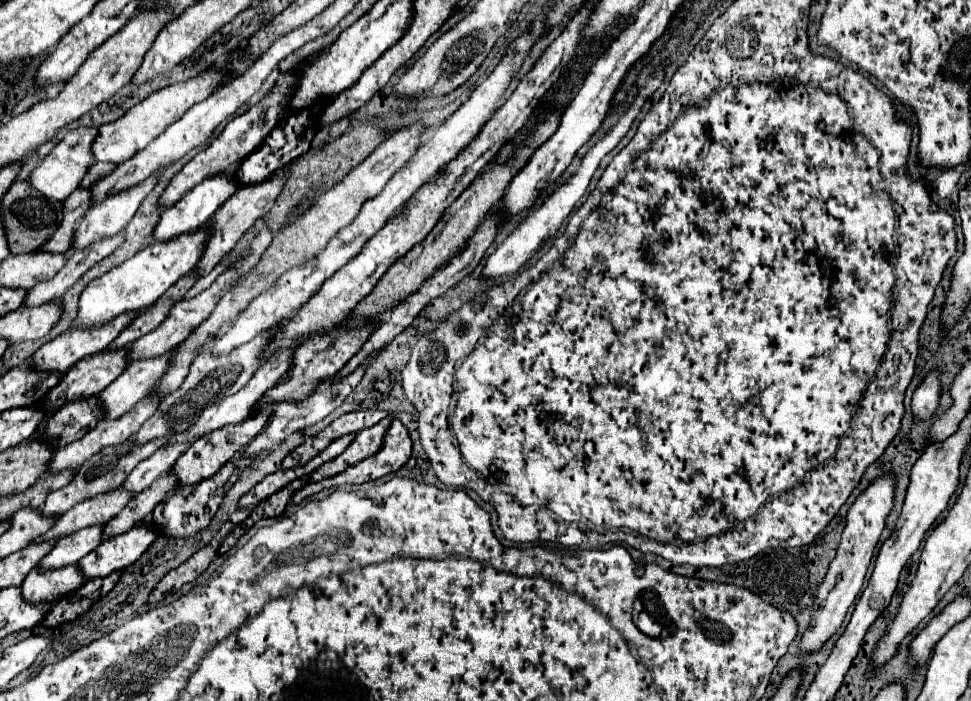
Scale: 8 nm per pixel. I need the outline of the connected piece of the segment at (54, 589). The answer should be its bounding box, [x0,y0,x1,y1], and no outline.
[23,566,85,604]

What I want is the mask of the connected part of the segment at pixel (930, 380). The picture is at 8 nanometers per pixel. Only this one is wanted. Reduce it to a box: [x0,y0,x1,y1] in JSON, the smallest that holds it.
[913,374,941,420]

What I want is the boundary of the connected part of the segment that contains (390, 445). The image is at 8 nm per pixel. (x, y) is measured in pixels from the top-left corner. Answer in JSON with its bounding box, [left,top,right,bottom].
[293,420,411,504]

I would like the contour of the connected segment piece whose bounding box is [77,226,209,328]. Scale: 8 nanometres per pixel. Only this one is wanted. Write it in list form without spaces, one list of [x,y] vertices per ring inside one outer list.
[[[203,226],[203,228],[197,228],[195,232],[179,234],[167,242],[149,244],[147,248],[137,252],[133,258],[125,260],[123,264],[119,264],[105,276],[93,280],[85,288],[79,300],[77,324],[93,328],[93,326],[111,322],[115,316],[123,312],[149,308],[159,296],[163,296],[163,292],[167,292],[167,288],[171,288],[181,276],[185,276],[195,268],[207,242],[209,242],[209,228]]]

